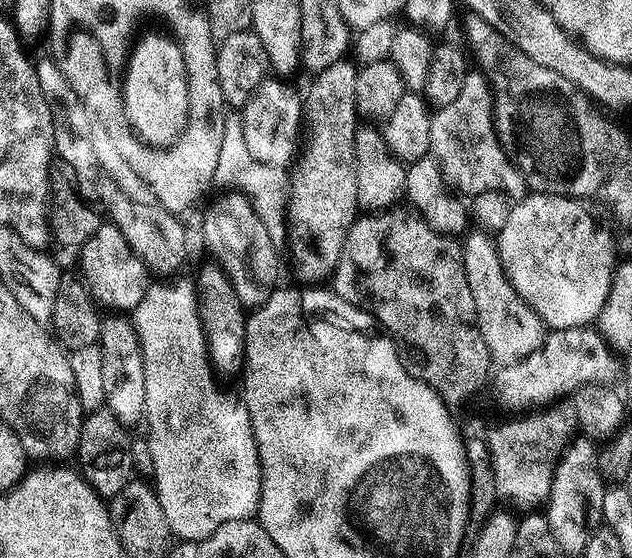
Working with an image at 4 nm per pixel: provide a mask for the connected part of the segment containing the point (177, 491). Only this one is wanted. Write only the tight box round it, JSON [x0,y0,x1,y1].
[130,280,260,541]

